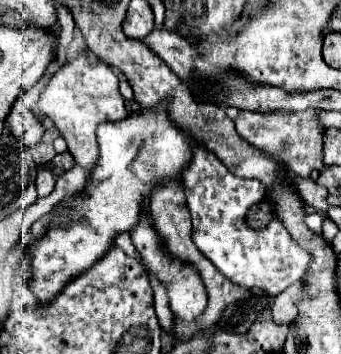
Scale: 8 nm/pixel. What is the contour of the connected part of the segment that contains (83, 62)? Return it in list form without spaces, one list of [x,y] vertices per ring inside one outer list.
[[[87,54],[77,56],[75,60],[61,66],[49,80],[47,88],[43,90],[39,98],[39,108],[49,116],[61,136],[67,140],[69,152],[73,154],[75,162],[91,174],[95,168],[95,162],[99,158],[99,146],[97,146],[97,126],[103,122],[119,122],[129,116],[125,108],[125,100],[119,94],[119,80],[113,74],[111,66],[105,62],[93,64]]]

